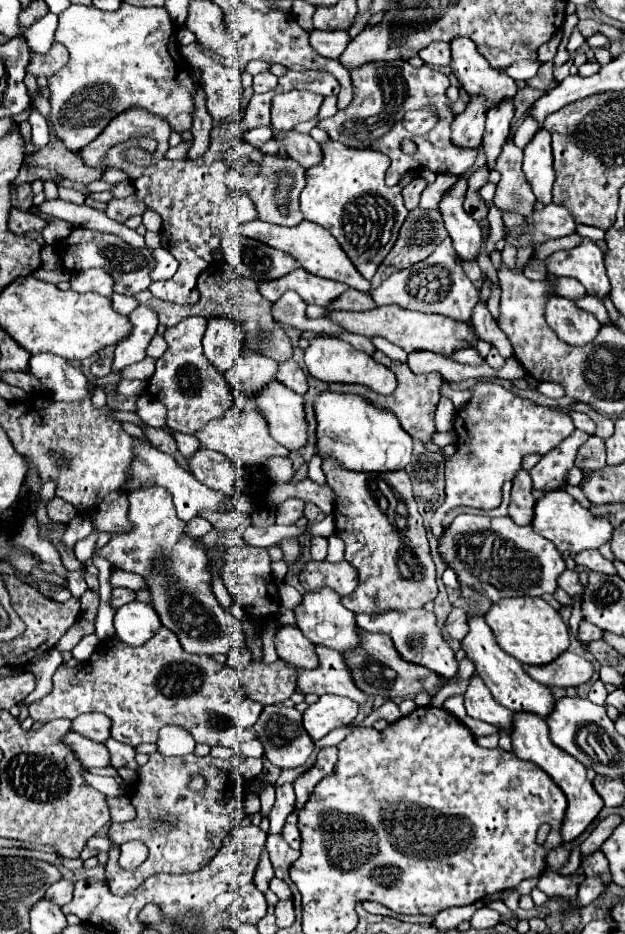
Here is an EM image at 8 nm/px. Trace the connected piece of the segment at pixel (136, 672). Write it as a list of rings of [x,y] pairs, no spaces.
[[[162,626],[150,642],[138,648],[126,646],[116,638],[108,638],[98,644],[88,662],[78,664],[76,668],[60,666],[54,674],[54,690],[42,700],[30,704],[28,710],[30,718],[38,722],[50,722],[54,718],[74,720],[78,714],[84,712],[102,712],[112,720],[110,736],[128,746],[156,742],[158,730],[166,724],[184,726],[196,742],[204,742],[208,746],[230,746],[234,736],[242,730],[236,726],[232,712],[244,698],[246,696],[240,686],[240,674],[236,670],[232,670],[228,664],[218,664],[212,656],[188,654],[180,646],[176,634]]]

